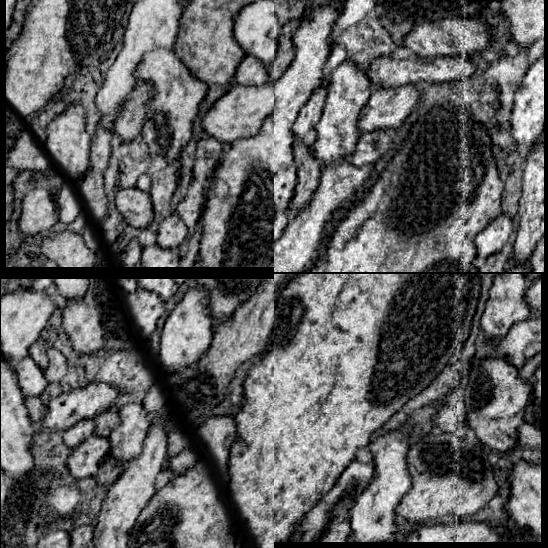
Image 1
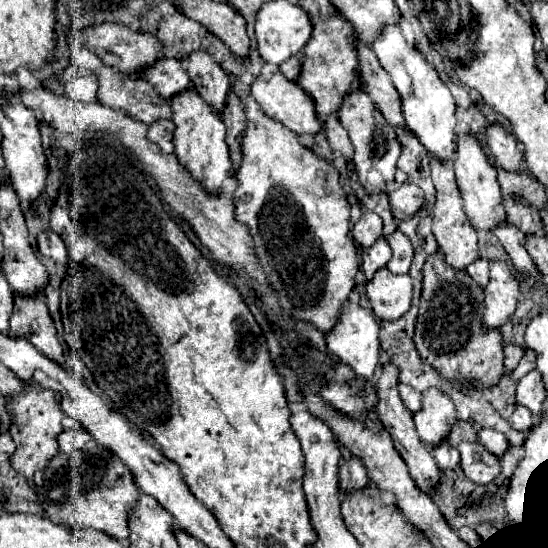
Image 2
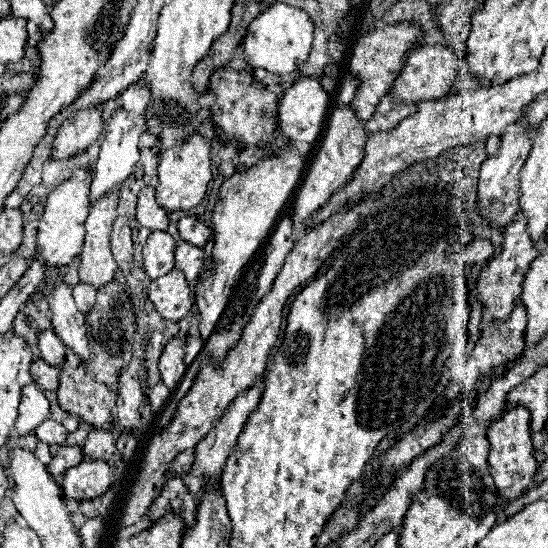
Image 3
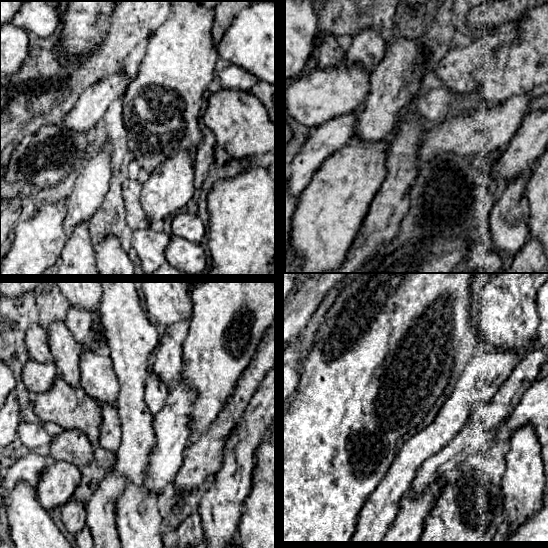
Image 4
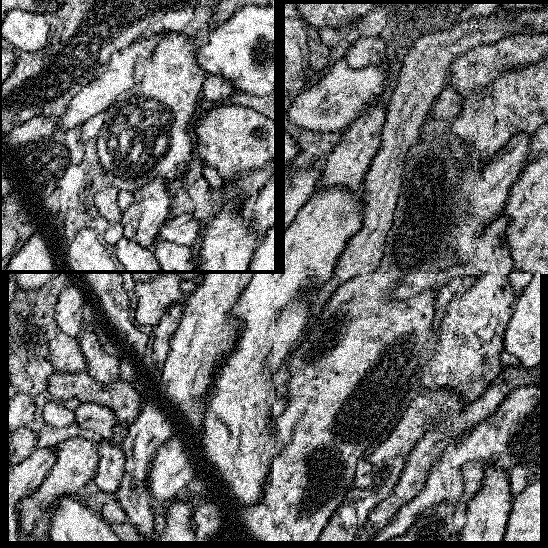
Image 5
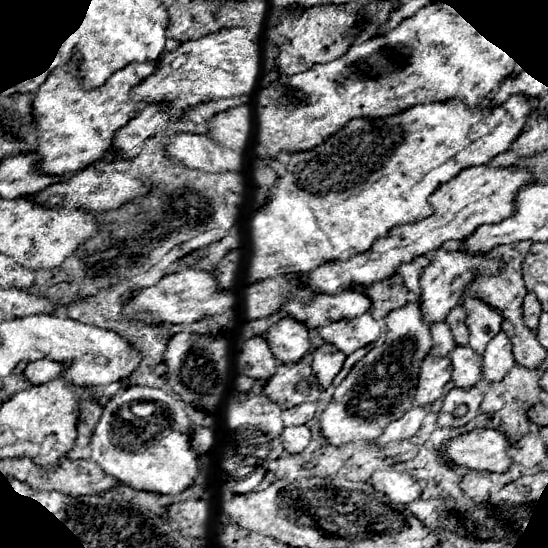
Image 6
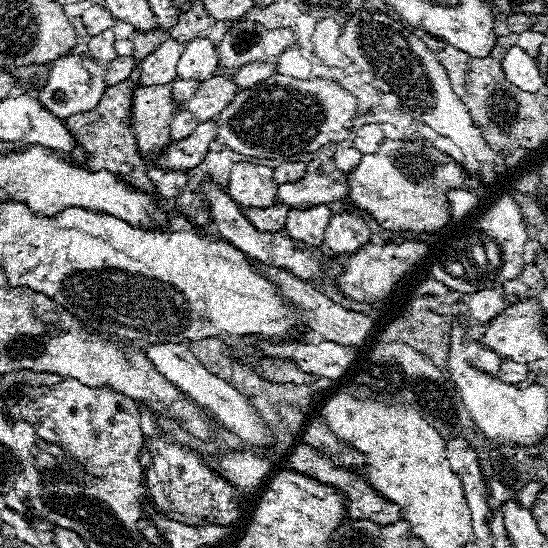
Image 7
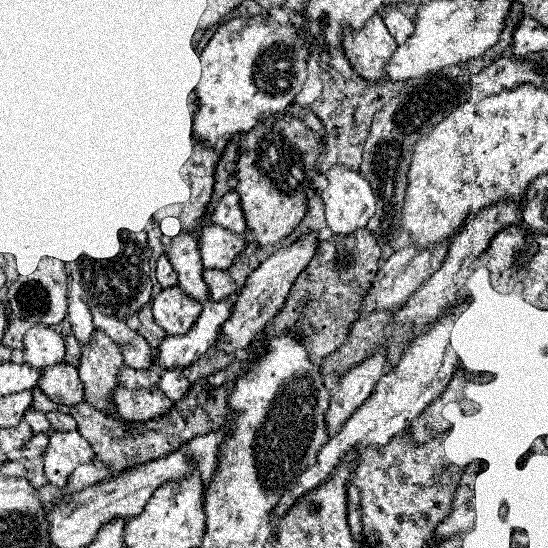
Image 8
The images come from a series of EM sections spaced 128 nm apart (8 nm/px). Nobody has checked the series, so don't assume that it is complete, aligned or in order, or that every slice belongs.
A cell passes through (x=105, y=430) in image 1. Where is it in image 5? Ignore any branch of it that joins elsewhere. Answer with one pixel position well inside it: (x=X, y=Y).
(x=93, y=416)

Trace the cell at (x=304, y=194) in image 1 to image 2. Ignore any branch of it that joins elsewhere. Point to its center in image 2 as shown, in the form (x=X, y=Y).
(x=233, y=118)

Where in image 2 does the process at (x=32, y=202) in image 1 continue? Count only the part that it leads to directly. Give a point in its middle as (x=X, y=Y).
(x=547, y=262)

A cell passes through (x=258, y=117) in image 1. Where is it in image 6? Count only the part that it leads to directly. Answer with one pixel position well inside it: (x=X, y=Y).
(x=100, y=357)

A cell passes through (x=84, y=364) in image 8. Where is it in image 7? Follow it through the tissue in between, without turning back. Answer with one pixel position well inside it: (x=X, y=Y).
(x=216, y=93)

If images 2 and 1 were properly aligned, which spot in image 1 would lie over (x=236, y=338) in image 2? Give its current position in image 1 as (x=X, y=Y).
(x=293, y=338)

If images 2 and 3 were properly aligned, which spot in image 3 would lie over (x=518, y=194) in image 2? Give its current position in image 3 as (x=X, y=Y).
(x=42, y=200)

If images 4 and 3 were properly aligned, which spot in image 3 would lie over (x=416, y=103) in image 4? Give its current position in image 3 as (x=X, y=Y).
(x=391, y=99)

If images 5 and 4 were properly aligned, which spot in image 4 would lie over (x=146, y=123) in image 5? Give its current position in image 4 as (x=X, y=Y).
(x=164, y=116)

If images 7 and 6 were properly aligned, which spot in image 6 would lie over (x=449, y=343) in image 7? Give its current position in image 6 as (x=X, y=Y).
(x=91, y=343)

